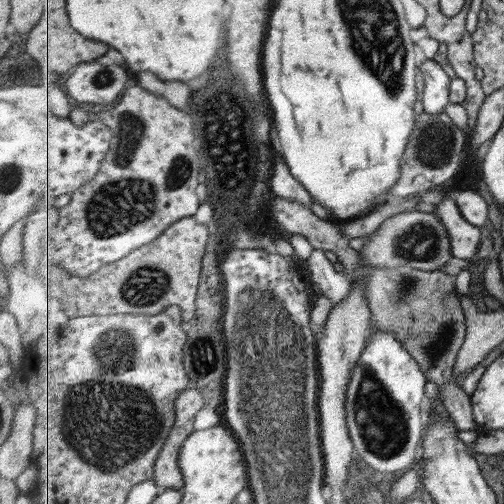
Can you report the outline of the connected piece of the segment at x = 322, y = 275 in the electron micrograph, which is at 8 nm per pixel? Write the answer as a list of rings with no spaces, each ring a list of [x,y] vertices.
[[[313,248],[306,262],[313,281],[321,288],[322,294],[333,302],[333,307],[349,298],[354,286],[351,278],[337,272],[323,250]]]

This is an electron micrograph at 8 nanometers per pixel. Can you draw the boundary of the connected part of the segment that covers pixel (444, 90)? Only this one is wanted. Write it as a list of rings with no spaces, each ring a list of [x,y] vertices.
[[[422,57],[421,69],[425,71],[427,81],[421,93],[422,106],[429,114],[441,114],[451,102],[452,77],[443,66],[431,58]]]

